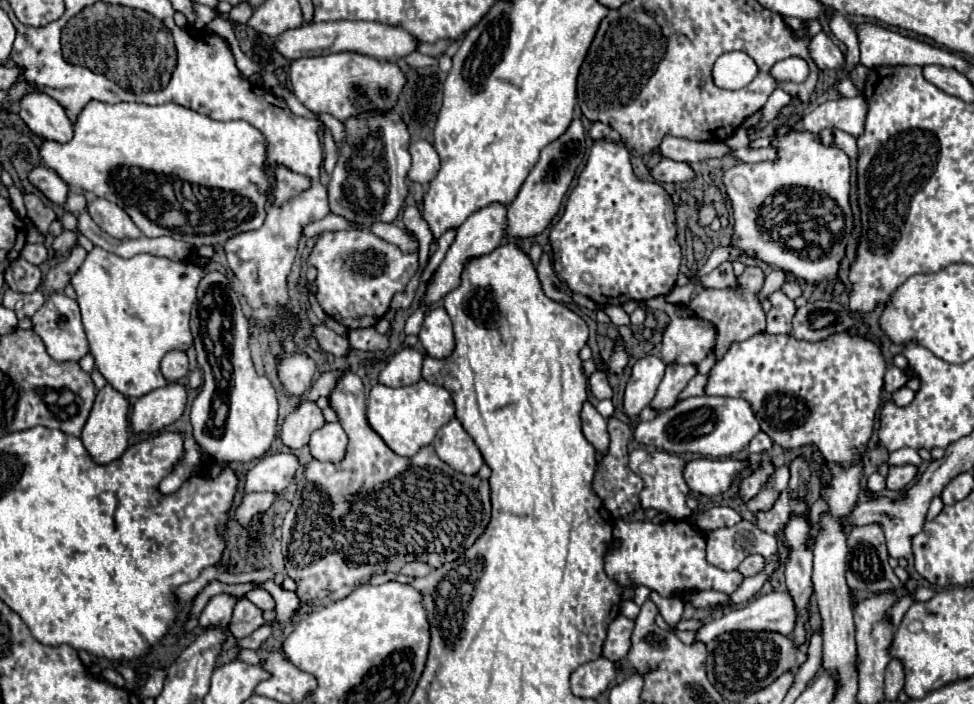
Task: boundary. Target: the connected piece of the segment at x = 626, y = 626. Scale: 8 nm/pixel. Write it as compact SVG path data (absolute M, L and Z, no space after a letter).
M620 614L608 628L608 638L604 642L602 656L606 656L612 662L618 662L620 658L624 658L630 650L632 630L634 630L634 620Z

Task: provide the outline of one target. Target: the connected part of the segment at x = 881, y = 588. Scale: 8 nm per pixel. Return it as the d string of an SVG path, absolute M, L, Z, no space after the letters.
M868 524L864 528L852 528L848 532L848 570L846 570L846 580L850 590L856 592L866 592L866 594L882 594L886 590L900 588L902 582L896 578L888 564L888 550L886 550L886 540L884 532L878 524Z

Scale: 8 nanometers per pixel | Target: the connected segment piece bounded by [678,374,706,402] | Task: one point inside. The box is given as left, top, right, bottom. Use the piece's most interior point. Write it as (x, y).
(696, 387)

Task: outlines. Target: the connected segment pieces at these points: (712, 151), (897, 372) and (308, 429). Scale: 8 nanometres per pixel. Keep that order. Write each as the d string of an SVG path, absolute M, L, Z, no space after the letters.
M666 136L660 144L660 152L676 162L698 162L706 158L720 158L728 154L722 142L692 142L676 136Z
M906 366L906 368L888 368L886 370L886 376L884 376L884 388L888 390L888 392L896 392L898 388L902 388L902 386L906 386L906 380L910 380L914 376L914 372Z
M300 402L300 406L288 414L280 426L280 442L290 450L300 450L308 444L312 432L322 424L322 412L314 402Z

